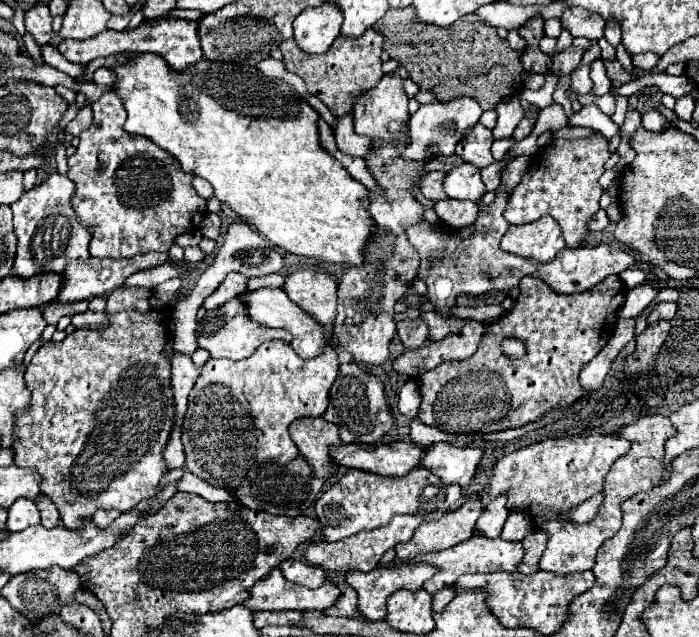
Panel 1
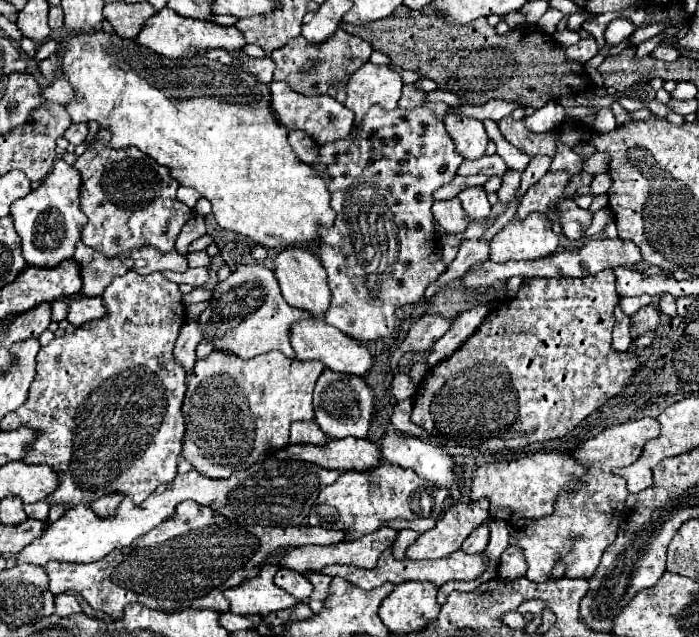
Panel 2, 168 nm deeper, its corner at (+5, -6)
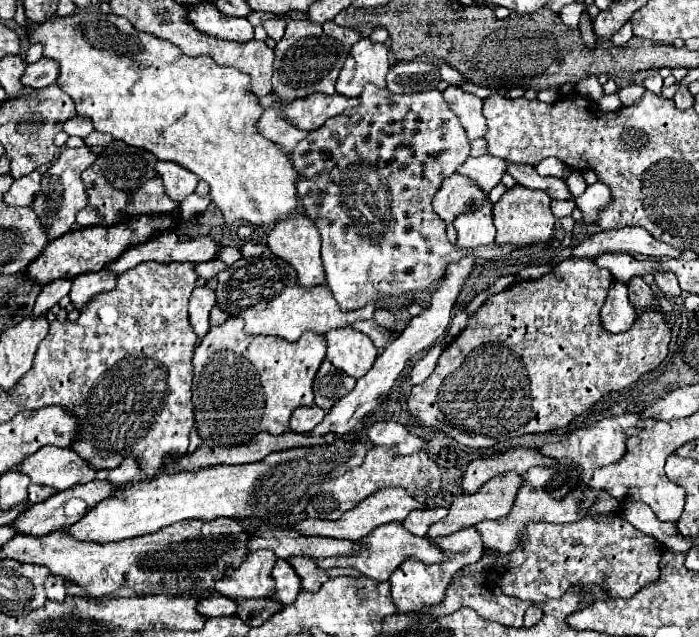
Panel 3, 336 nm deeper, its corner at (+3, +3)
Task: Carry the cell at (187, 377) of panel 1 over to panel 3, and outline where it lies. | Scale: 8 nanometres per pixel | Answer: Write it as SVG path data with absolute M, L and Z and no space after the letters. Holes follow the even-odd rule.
M206 286L194 288L194 292L190 296L190 324L200 338L210 330L208 314L210 314L214 304L216 304L214 290L210 290Z

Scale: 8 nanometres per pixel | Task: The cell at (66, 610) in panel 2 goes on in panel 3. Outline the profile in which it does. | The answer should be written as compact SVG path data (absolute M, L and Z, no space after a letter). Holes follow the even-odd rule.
M50 574L46 578L46 594L48 594L48 600L54 600L54 602L62 602L66 598L66 586L64 586L64 578L62 576L54 576Z

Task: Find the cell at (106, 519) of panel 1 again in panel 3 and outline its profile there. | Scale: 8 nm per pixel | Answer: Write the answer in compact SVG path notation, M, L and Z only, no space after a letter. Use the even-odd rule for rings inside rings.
M128 456L128 458L124 458L124 462L120 464L120 466L116 466L114 470L110 470L110 474L108 474L108 480L112 482L112 484L118 484L118 486L124 486L124 484L128 484L128 482L132 482L132 480L136 480L136 474L140 474L140 468L138 468L138 460L132 456Z

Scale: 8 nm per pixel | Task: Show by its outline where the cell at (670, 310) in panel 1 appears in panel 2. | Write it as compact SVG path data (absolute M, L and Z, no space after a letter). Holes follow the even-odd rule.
M662 295L660 301L658 301L658 311L662 311L662 313L668 315L668 317L674 317L674 315L676 315L674 297L672 297L672 295Z

